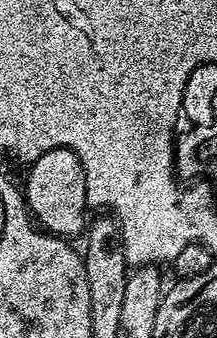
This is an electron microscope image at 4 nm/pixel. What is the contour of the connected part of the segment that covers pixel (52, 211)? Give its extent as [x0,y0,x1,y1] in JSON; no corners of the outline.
[25,149,89,235]

